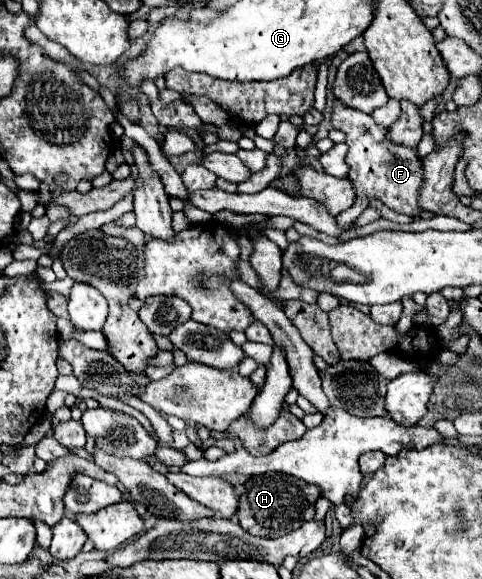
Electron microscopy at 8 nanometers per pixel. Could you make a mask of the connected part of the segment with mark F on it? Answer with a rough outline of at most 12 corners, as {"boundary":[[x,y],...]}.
{"boundary":[[335,101],[331,123],[347,135],[355,205],[349,227],[379,199],[419,217],[417,151],[391,143],[367,113]]}

